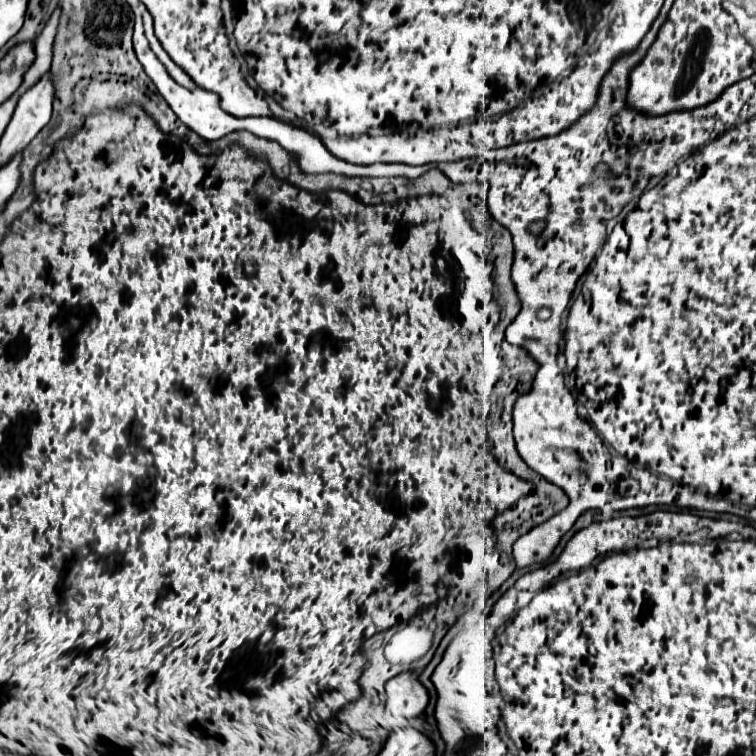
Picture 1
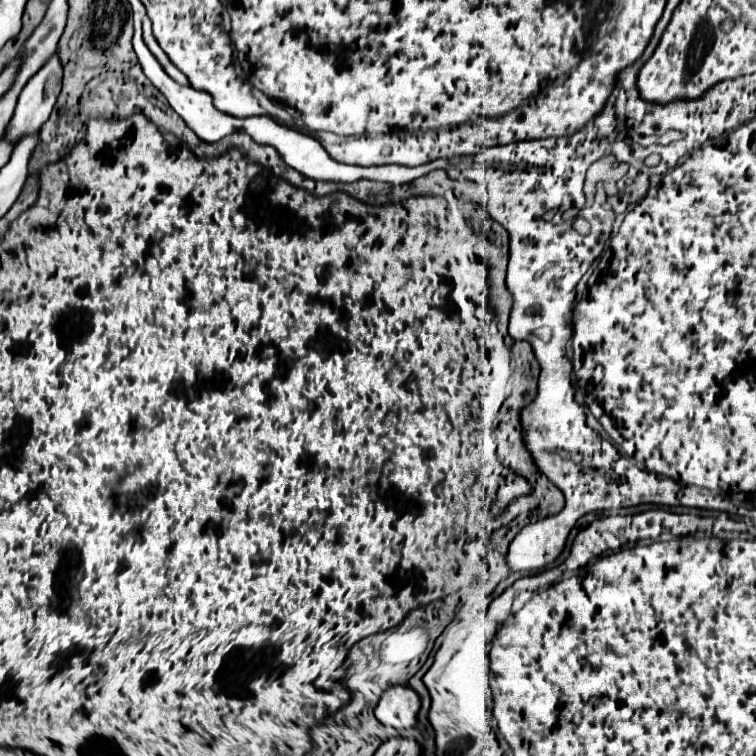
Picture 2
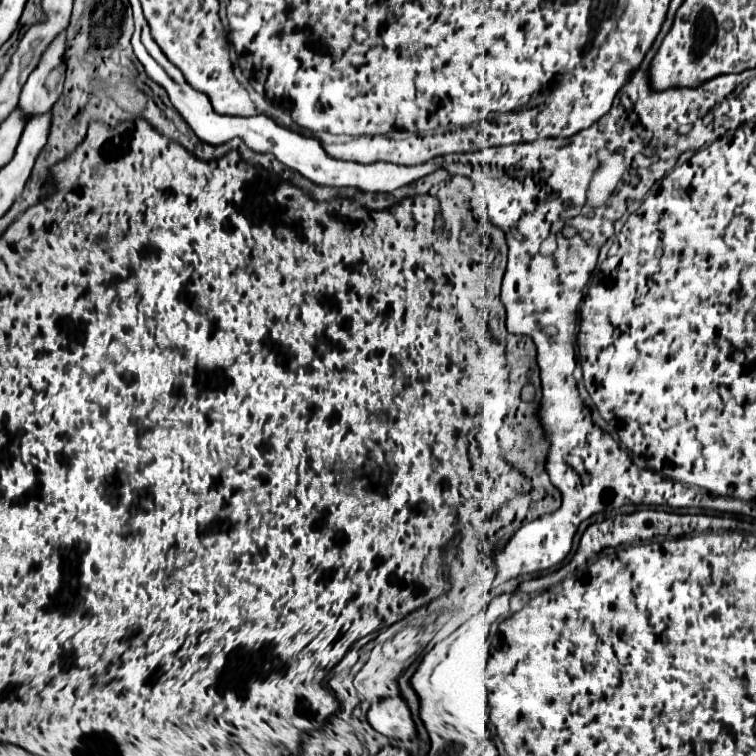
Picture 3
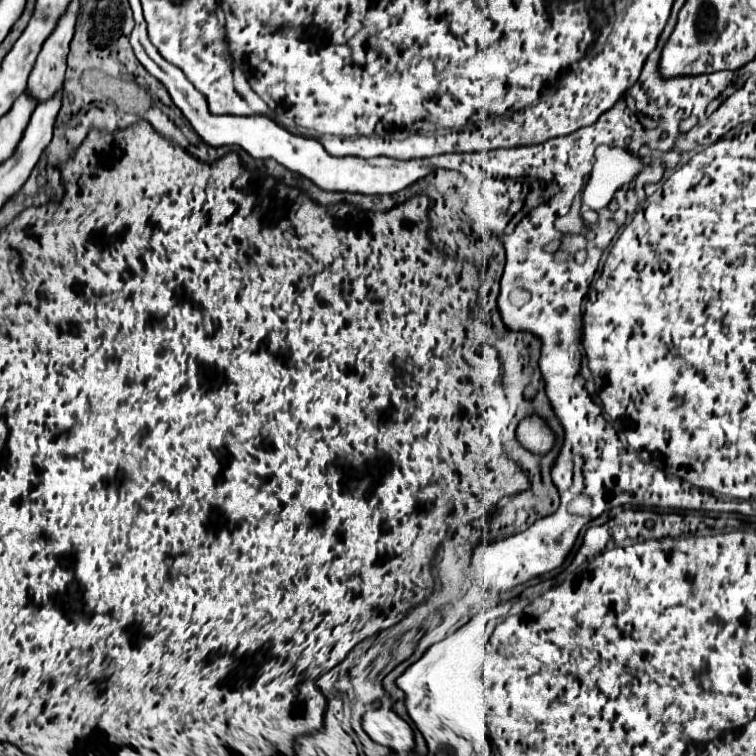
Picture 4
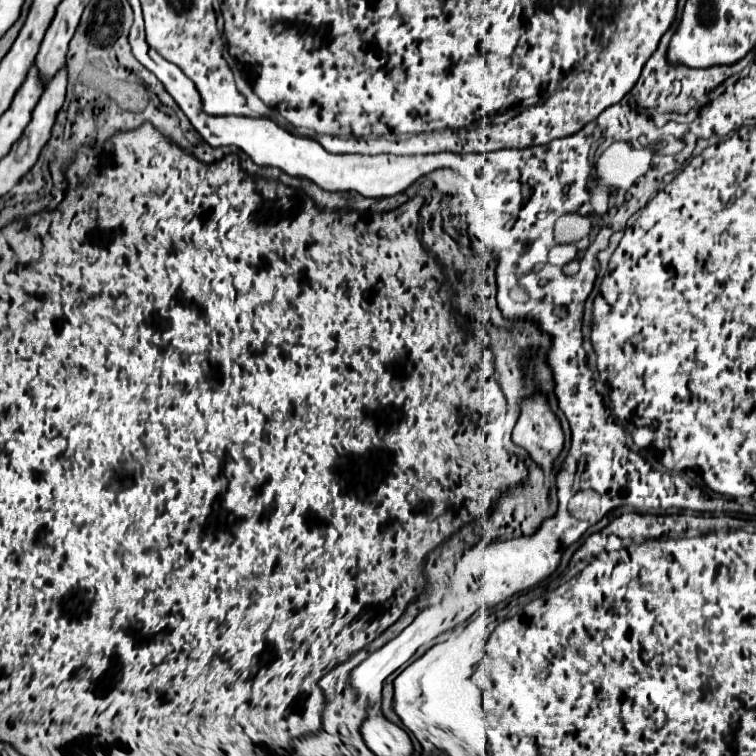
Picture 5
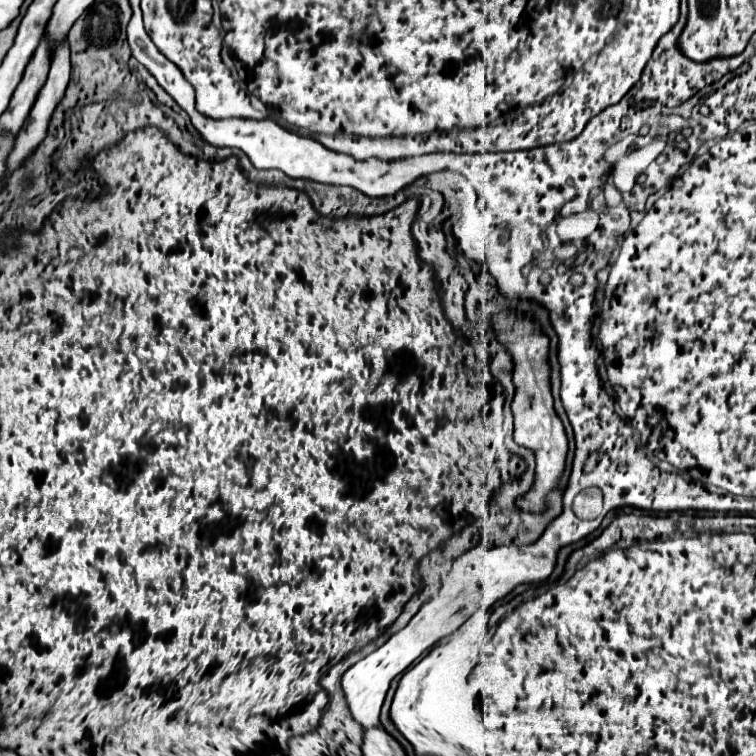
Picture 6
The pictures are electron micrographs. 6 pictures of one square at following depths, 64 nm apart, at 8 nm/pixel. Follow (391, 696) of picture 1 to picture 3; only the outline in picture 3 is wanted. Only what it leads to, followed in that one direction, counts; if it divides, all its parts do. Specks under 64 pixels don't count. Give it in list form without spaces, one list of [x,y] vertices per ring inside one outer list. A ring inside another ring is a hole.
[[[400,696],[376,700],[370,706],[366,718],[368,718],[368,724],[386,738],[404,742],[416,736],[416,728],[410,718],[408,706]]]

